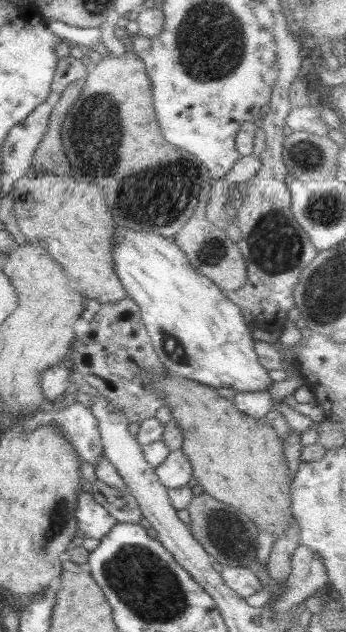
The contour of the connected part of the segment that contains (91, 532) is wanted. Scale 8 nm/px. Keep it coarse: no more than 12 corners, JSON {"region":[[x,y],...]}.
{"region":[[92,494],[77,495],[76,536],[103,538],[117,521]]}

